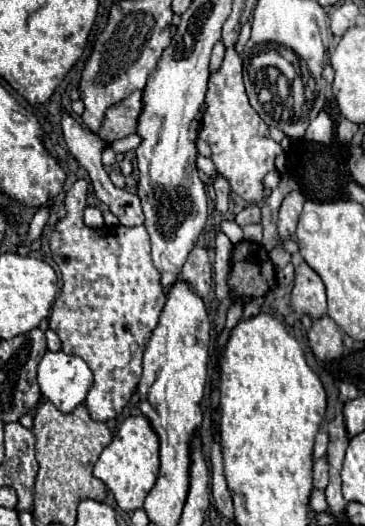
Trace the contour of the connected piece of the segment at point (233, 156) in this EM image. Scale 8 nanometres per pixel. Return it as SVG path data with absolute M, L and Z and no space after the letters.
M233 47L225 51L223 65L209 77L209 91L205 95L205 113L199 137L211 147L211 161L215 169L231 183L231 189L247 203L263 201L263 177L275 169L275 157L283 153L281 145L269 137L269 127L249 105L243 87L241 59Z

